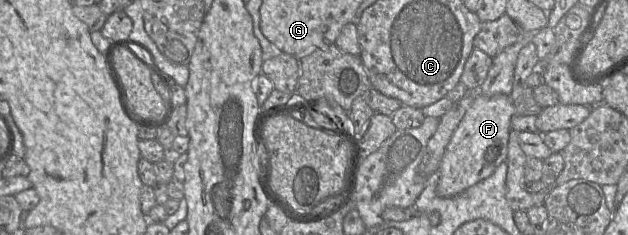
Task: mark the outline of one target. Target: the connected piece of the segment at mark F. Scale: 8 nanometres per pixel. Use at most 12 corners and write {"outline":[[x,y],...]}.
{"outline":[[474,92],[436,193],[455,196],[507,158],[515,106]]}

